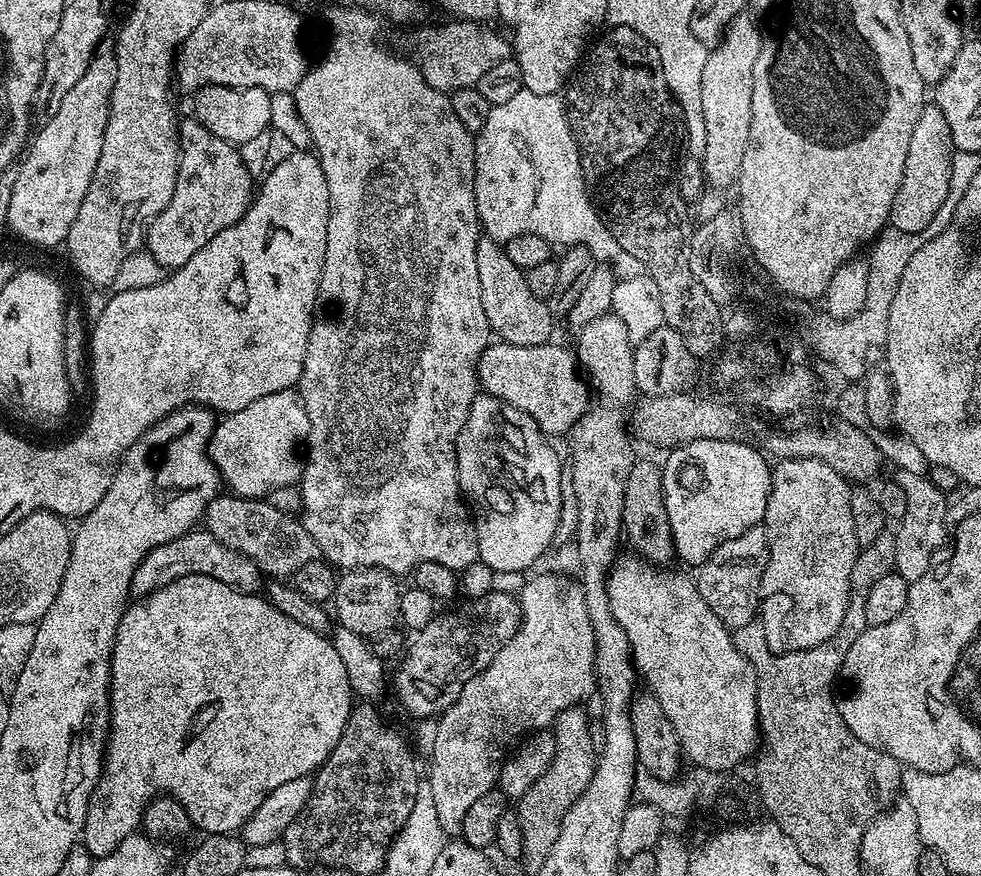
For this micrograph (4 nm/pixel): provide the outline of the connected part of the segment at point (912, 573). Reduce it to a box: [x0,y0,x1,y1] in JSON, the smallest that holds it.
[894,471,950,582]

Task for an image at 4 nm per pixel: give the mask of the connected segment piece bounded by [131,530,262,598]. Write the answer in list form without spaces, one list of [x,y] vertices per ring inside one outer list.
[[[193,530],[150,550],[150,554],[146,554],[146,558],[142,558],[142,562],[134,570],[131,595],[136,598],[147,595],[156,588],[161,588],[163,584],[167,584],[170,578],[189,576],[191,572],[214,578],[226,586],[238,589],[239,592],[256,594],[261,591],[260,567],[249,556],[226,546],[218,538],[214,538],[212,532]]]

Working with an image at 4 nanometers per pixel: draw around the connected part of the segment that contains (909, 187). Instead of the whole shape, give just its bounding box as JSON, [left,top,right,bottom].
[888,102,955,233]

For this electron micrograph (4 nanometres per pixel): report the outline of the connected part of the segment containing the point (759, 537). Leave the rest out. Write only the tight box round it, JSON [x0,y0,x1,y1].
[694,526,768,630]

